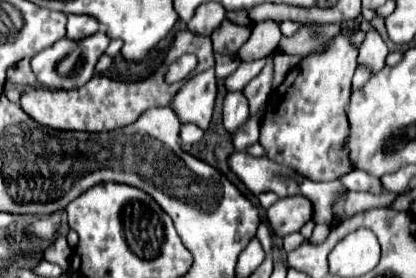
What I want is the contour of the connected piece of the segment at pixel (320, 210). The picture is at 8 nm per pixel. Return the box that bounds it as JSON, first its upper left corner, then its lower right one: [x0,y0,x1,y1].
[281,179,347,225]

